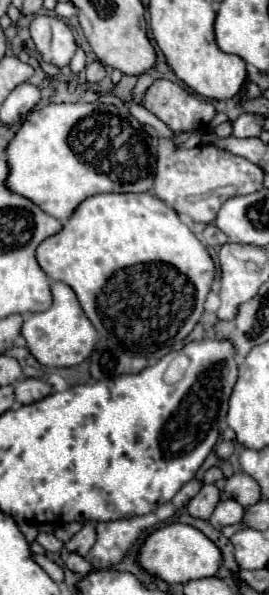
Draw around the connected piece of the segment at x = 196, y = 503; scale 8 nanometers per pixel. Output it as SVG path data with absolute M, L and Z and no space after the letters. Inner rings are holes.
M204 484L200 488L200 492L186 504L186 512L190 516L194 516L194 518L208 520L210 514L212 514L212 510L214 510L214 506L218 504L218 500L220 500L218 488L214 484Z

